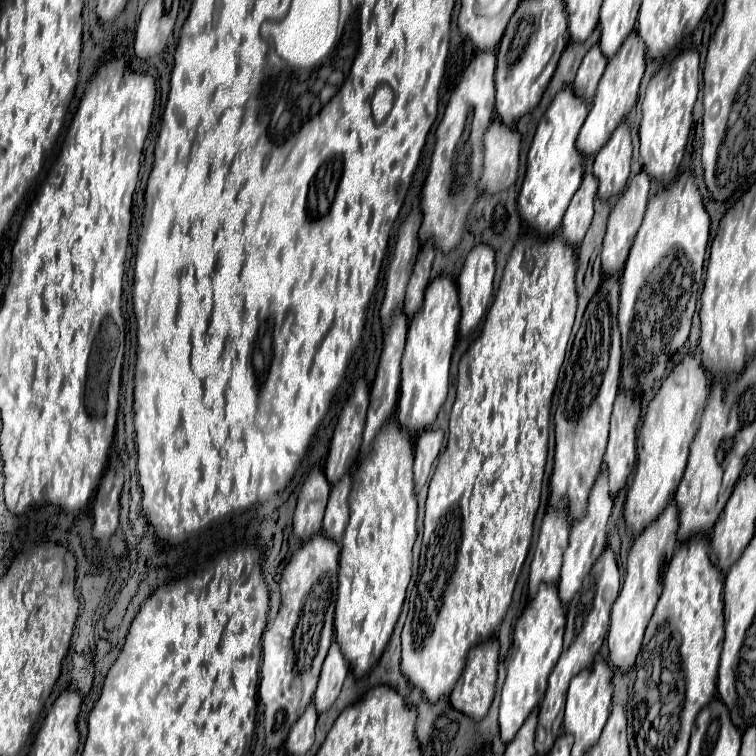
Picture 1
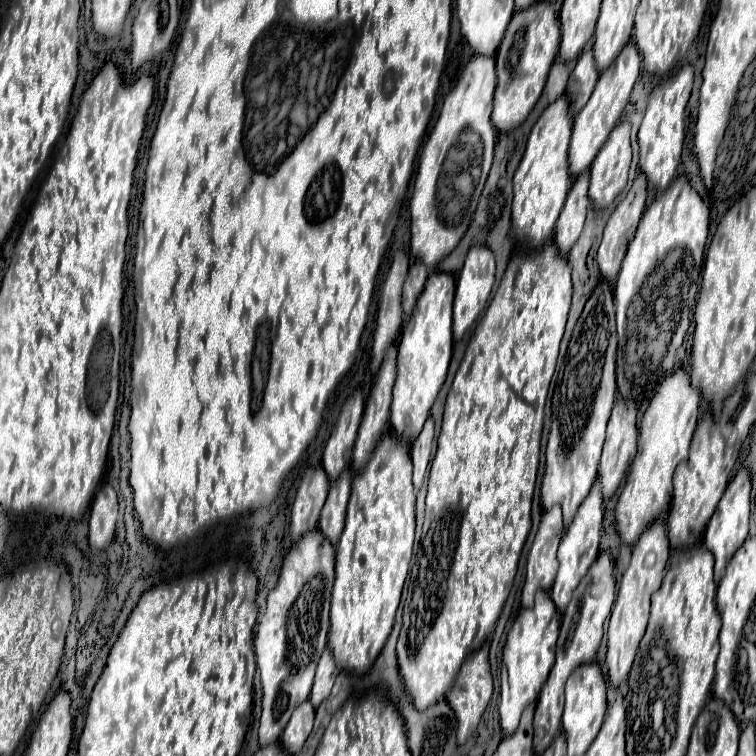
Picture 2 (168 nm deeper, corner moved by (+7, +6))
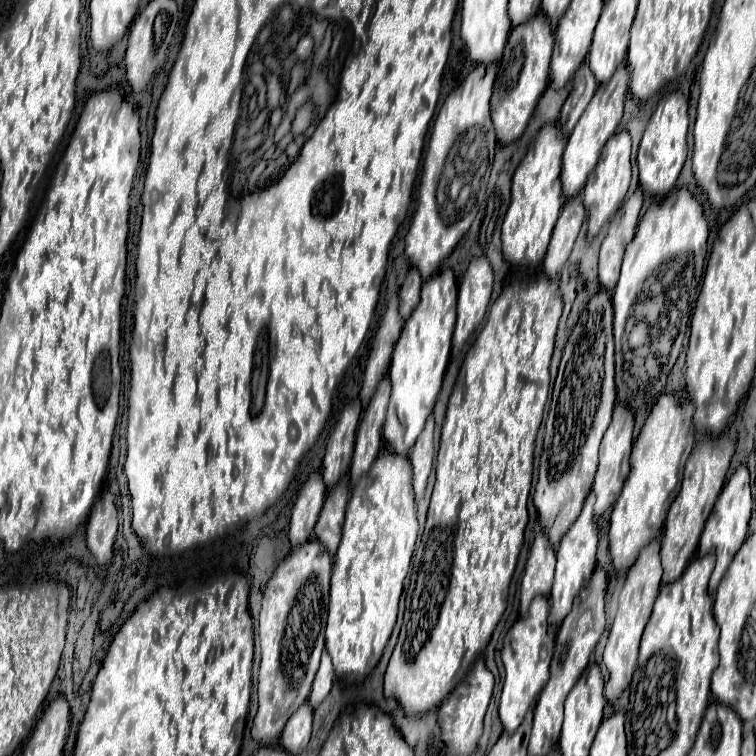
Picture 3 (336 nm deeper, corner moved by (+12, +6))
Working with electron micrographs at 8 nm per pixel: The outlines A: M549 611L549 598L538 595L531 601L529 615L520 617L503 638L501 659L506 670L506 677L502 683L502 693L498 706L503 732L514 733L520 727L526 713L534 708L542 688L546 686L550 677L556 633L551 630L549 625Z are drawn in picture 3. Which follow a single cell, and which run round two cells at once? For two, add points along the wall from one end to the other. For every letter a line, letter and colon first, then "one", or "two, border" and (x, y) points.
A: one

